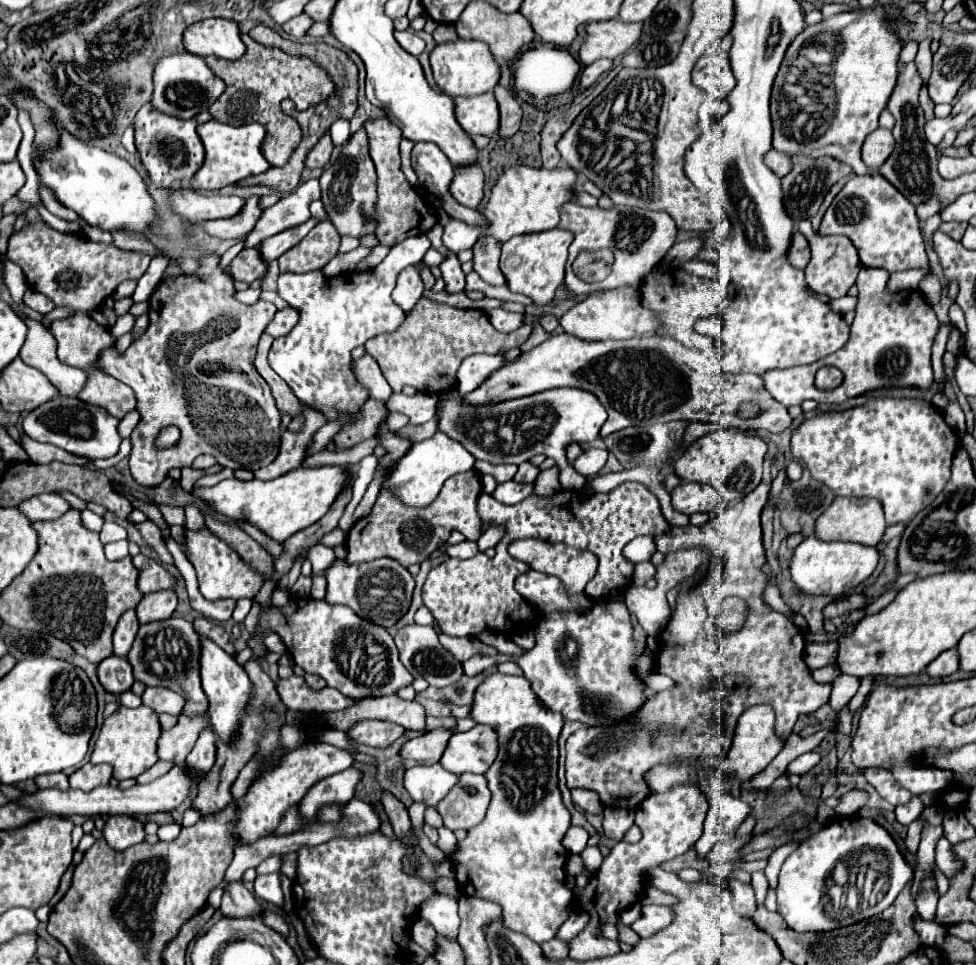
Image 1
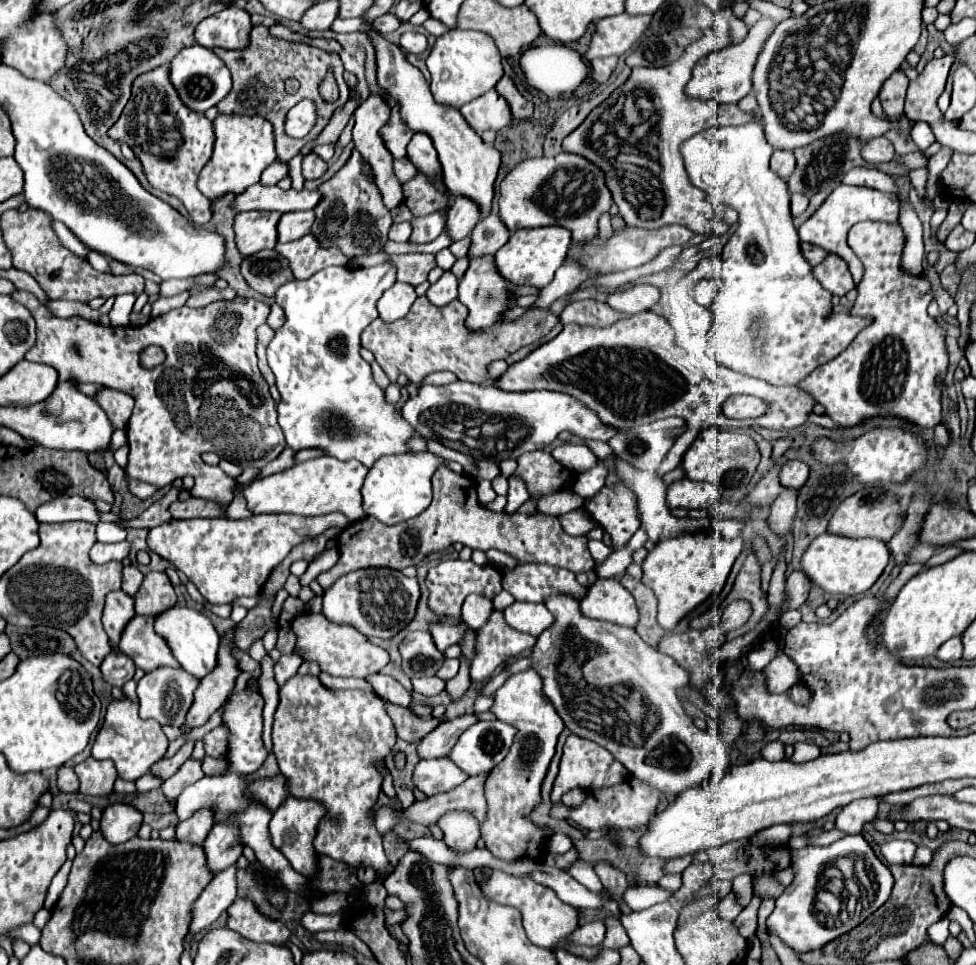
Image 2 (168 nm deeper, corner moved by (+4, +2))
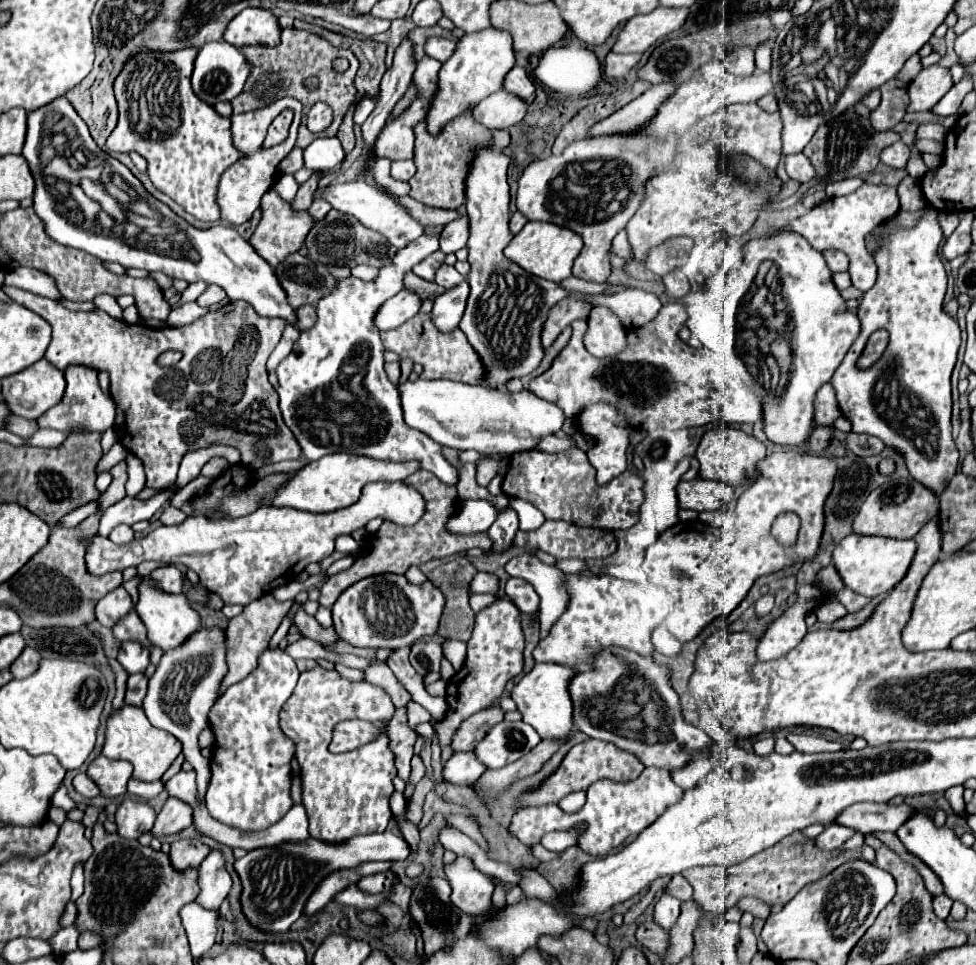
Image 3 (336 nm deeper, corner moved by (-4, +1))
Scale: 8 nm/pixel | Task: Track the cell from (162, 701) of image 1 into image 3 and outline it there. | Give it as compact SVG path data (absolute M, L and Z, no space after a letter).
M202 627L190 641L178 649L170 649L162 655L156 673L150 677L148 693L144 697L144 711L148 721L172 733L184 745L184 757L196 771L198 796L203 799L210 781L208 759L202 757L198 747L198 735L208 725L208 713L218 699L218 683L226 675L226 633L220 627Z

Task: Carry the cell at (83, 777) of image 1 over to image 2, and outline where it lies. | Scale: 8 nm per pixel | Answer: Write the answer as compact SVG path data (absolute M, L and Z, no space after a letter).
M92 756L74 766L80 778L80 792L90 796L104 796L112 792L114 780L118 778L112 760L94 760Z

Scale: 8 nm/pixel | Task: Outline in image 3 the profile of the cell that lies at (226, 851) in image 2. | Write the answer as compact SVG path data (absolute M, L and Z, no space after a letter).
M212 851L198 867L198 887L200 893L194 901L212 911L220 911L220 905L232 887L232 879L224 869L222 853Z

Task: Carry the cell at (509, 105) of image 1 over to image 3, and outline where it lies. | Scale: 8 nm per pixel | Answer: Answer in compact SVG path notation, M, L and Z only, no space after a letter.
M518 65L512 67L510 73L506 75L506 79L504 79L504 89L506 89L508 93L512 93L512 95L524 99L526 103L532 103L532 101L534 101L534 91L536 91L536 87L534 87L534 83L528 79L526 71L524 71L522 67L518 67Z

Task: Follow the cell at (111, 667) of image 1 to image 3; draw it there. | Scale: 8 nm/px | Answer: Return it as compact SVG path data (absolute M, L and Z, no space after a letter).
M126 641L122 643L116 659L128 673L144 673L150 663L150 649L142 647L140 643Z

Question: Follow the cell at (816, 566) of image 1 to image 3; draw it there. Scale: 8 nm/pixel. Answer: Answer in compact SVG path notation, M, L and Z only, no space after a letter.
M848 535L834 549L834 565L848 589L866 597L876 597L894 589L900 583L902 575L906 575L906 569L910 567L910 559L914 559L914 551L916 543L912 539L900 541L888 537Z

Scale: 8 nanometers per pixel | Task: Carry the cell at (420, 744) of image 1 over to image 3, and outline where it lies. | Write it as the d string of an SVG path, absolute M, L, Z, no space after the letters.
M498 705L486 707L474 713L456 731L454 743L452 743L454 751L474 751L476 743L480 743L482 737L500 721L504 721L504 711Z

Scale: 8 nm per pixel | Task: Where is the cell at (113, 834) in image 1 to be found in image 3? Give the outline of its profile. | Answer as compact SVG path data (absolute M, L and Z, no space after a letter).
M122 801L122 805L116 811L116 825L118 835L126 839L138 839L144 831L150 831L156 821L156 813L150 805L140 801Z

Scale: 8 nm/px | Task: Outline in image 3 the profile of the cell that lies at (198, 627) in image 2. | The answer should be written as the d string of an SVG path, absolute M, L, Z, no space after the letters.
M140 577L140 599L136 603L136 613L142 617L142 623L148 629L148 639L152 645L168 651L178 647L180 643L184 643L194 631L200 629L200 617L198 613L190 607L188 599L184 593L166 593L160 589L158 581L150 579L150 577Z

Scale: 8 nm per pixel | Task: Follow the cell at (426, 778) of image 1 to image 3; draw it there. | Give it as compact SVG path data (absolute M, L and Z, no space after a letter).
M472 751L456 753L444 767L444 779L452 785L472 785L482 777L484 771L486 765L480 763Z

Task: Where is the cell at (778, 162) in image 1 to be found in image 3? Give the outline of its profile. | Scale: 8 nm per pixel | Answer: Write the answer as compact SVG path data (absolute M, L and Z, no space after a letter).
M796 153L796 155L788 155L786 157L786 173L800 181L800 183L806 183L810 181L812 177L816 177L816 171L814 171L814 165L810 163L810 159L806 159L804 153Z

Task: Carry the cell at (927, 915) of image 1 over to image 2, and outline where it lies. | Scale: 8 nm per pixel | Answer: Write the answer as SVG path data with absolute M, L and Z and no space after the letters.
M896 840L881 845L881 853L888 864L912 864L917 846L909 840Z

